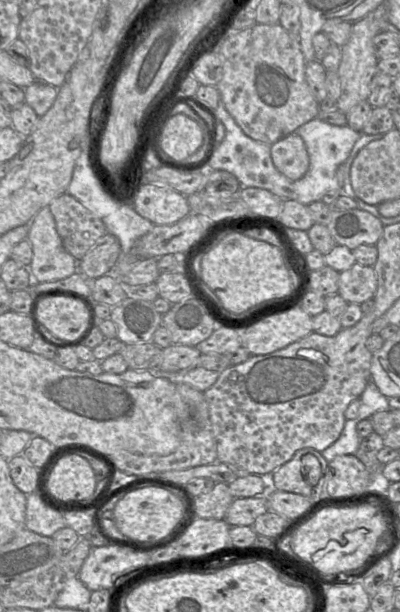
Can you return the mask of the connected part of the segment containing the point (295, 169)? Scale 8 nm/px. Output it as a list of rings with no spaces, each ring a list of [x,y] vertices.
[[[292,133],[270,146],[275,167],[290,180],[302,178],[309,169],[309,155],[303,139]]]

